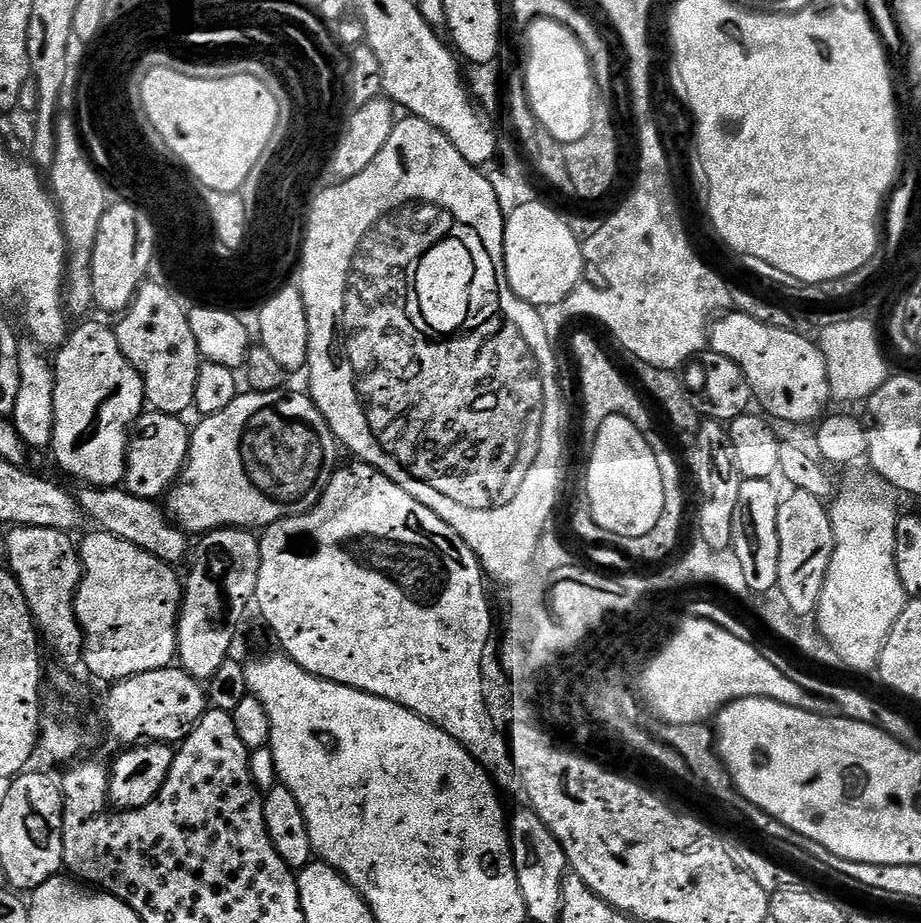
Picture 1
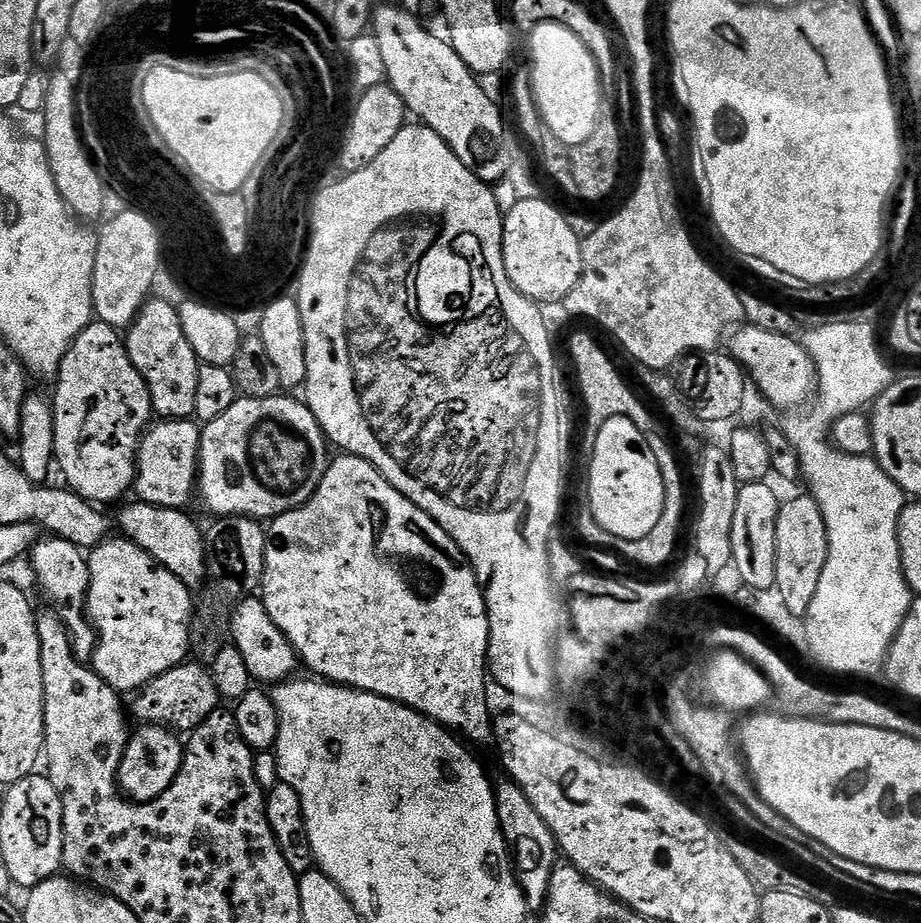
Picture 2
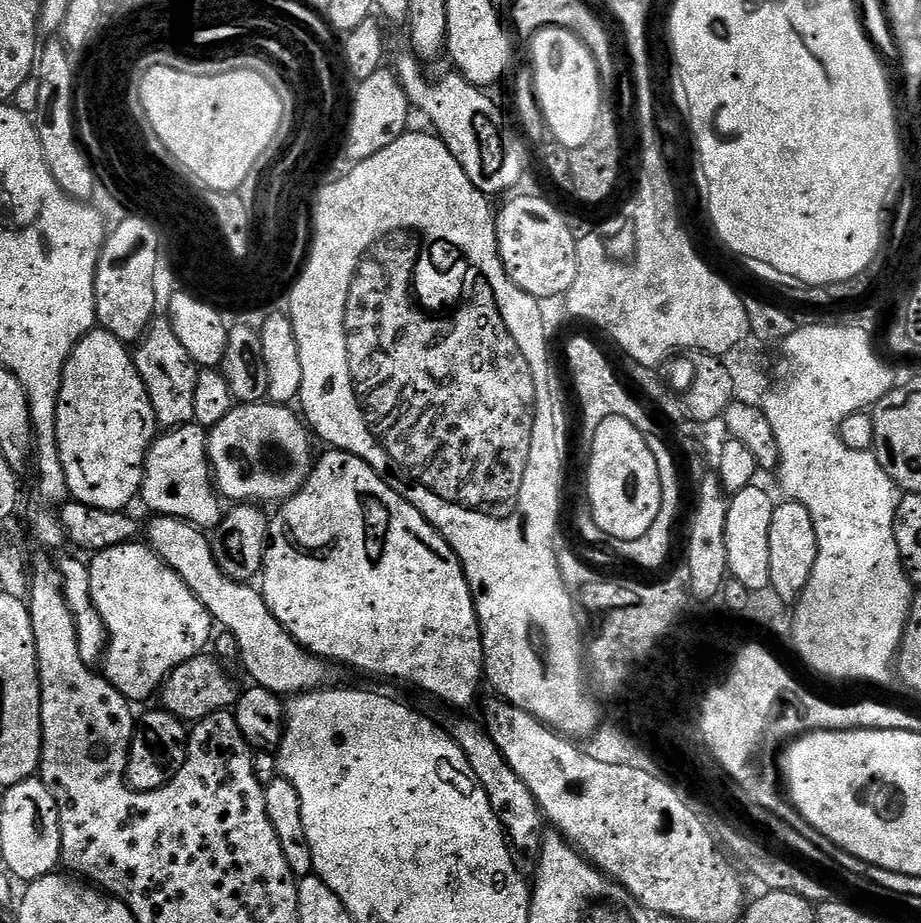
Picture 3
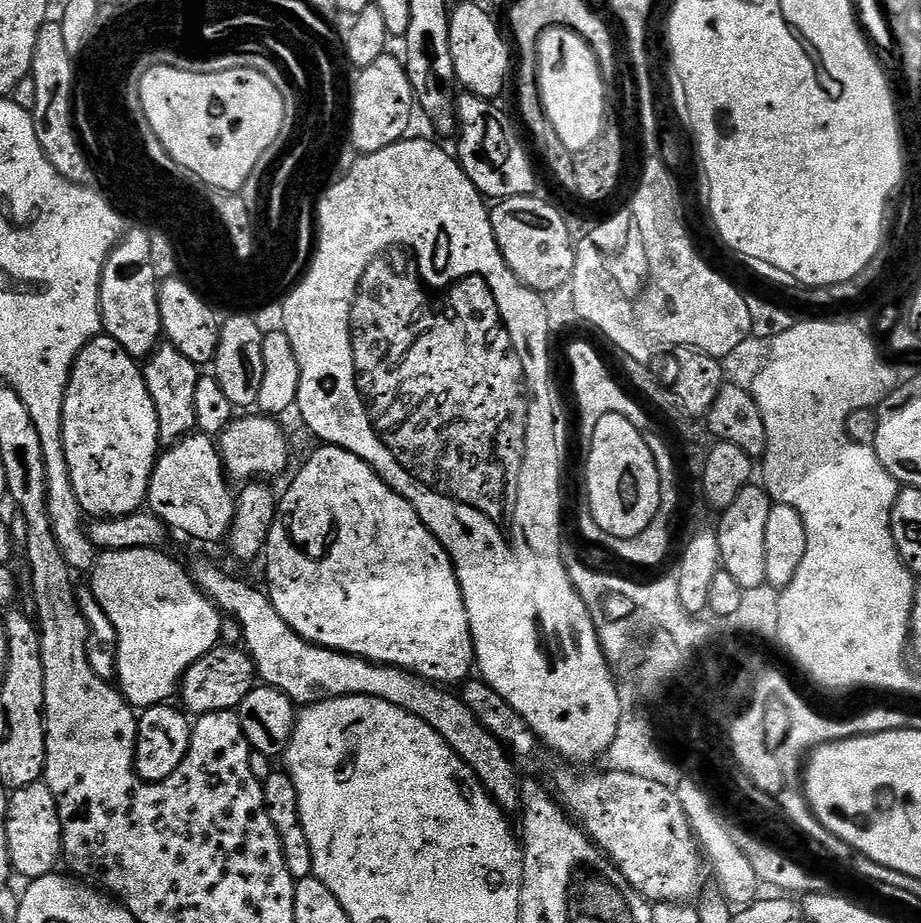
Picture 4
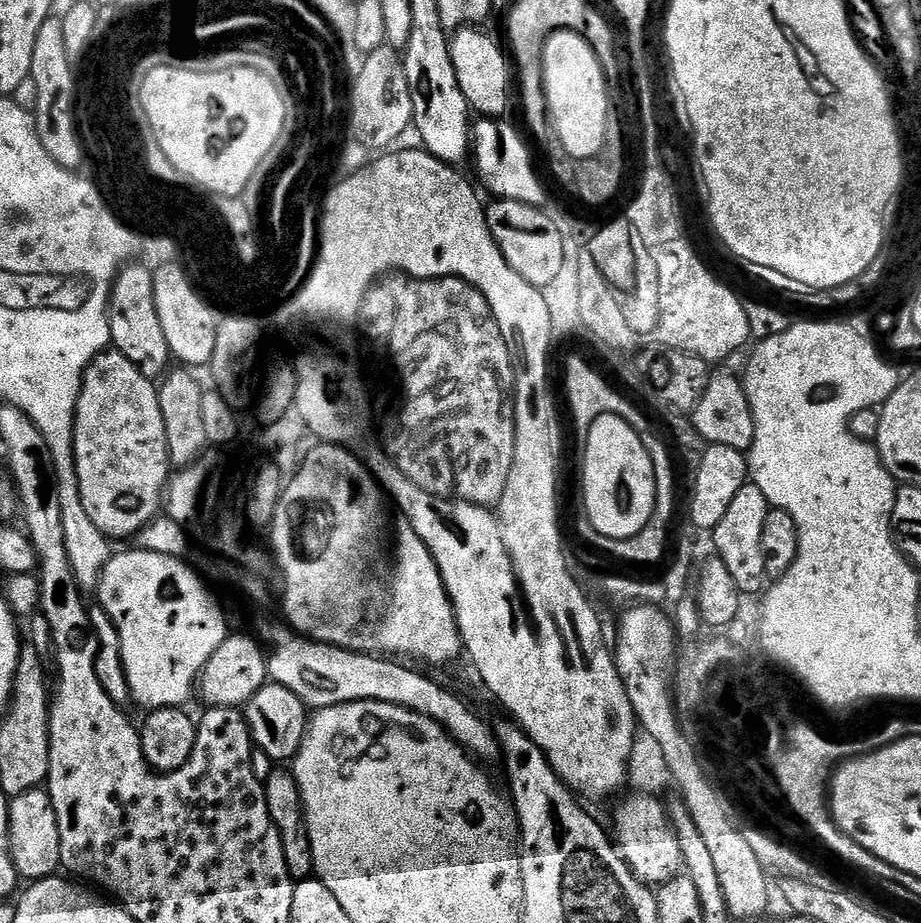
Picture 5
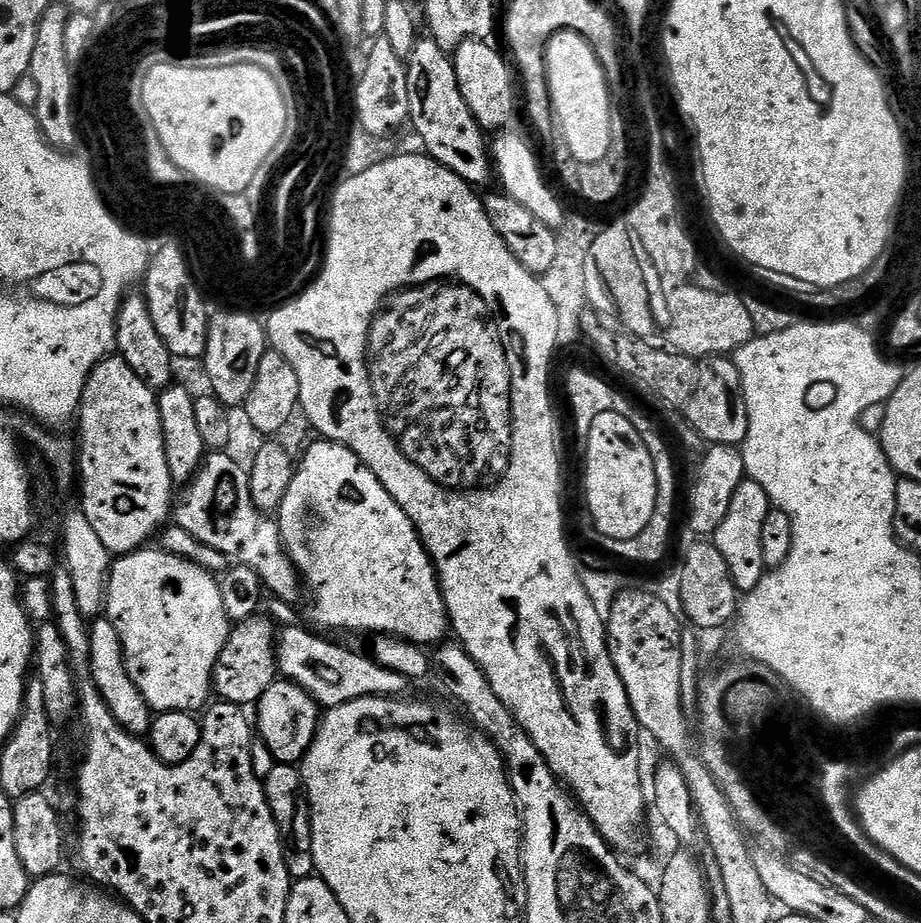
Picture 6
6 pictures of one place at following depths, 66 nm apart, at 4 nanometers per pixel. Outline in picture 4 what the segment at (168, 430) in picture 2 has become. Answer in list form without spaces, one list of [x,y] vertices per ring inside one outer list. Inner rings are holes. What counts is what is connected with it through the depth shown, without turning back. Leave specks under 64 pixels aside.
[[[201,432],[192,433],[167,447],[158,457],[148,487],[149,511],[162,518],[169,529],[212,544],[228,535],[236,501],[228,489],[229,477],[224,471],[217,441]]]

